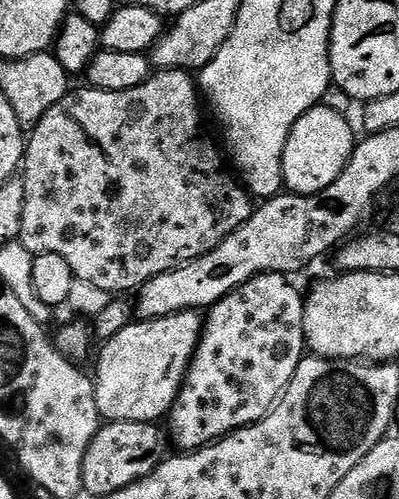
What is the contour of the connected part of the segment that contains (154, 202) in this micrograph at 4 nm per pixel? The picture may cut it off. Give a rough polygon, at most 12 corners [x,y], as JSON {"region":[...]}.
{"region":[[191,72],[31,126],[18,240],[106,295],[209,253],[253,198]]}

